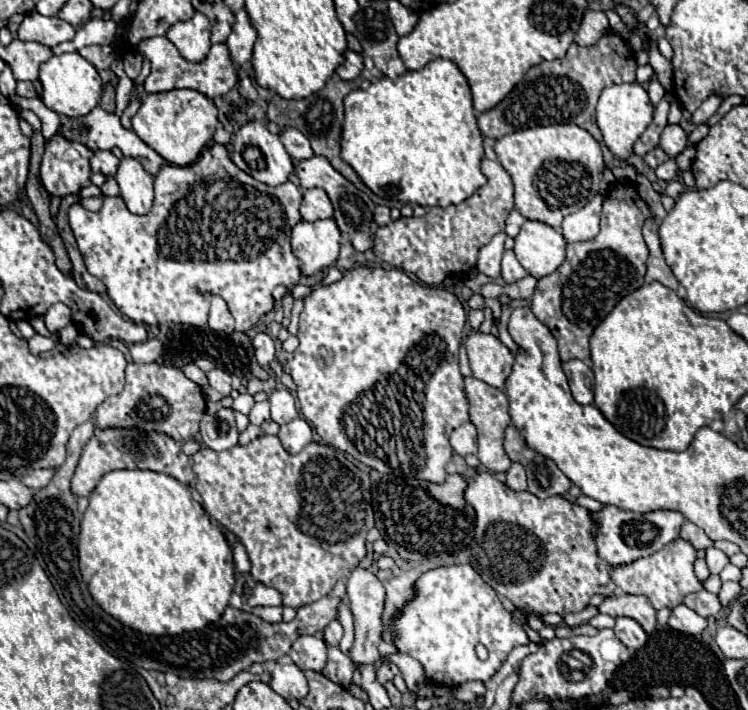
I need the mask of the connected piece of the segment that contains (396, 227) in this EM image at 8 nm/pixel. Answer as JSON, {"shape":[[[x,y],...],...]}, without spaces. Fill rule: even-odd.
{"shape":[[[483,158],[481,172],[487,176],[487,184],[481,186],[471,198],[463,200],[461,204],[447,206],[447,208],[433,206],[433,208],[427,208],[427,214],[421,218],[415,218],[415,216],[399,218],[397,222],[391,222],[389,226],[377,228],[375,238],[373,238],[375,256],[379,256],[383,262],[387,262],[395,268],[401,268],[405,272],[415,274],[421,282],[425,282],[429,286],[443,282],[445,276],[449,276],[449,274],[471,272],[477,264],[479,248],[485,246],[497,232],[505,230],[505,220],[507,220],[509,212],[513,210],[513,182],[511,182],[511,176],[505,172],[505,168],[495,160]]]}

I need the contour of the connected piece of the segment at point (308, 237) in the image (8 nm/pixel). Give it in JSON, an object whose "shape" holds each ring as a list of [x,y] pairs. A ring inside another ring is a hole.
{"shape":[[[317,220],[317,222],[299,222],[291,232],[291,248],[297,260],[301,262],[301,274],[303,276],[315,276],[327,266],[333,266],[339,256],[341,246],[341,232],[335,224],[335,220]]]}

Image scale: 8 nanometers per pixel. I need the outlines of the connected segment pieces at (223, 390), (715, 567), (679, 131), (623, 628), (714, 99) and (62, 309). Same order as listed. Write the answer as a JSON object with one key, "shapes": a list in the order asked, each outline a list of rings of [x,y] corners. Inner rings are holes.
{"shapes":[[[[211,370],[207,372],[207,378],[209,378],[209,384],[223,396],[229,396],[231,394],[231,376],[223,370]]],[[[717,548],[707,550],[707,566],[713,574],[719,574],[727,564],[729,564],[729,558],[725,556],[725,552],[721,552]]],[[[667,124],[661,132],[661,140],[659,146],[669,154],[669,156],[677,156],[685,150],[687,146],[687,134],[679,124]]],[[[617,618],[615,634],[629,650],[639,650],[647,642],[645,630],[633,618]]],[[[711,94],[695,112],[693,112],[693,120],[697,122],[697,124],[703,124],[703,122],[707,122],[715,112],[717,112],[717,108],[723,104],[723,98],[721,98],[721,94]]],[[[61,302],[59,304],[53,304],[45,312],[45,324],[47,324],[49,332],[59,332],[67,324],[71,324],[71,310],[65,304],[61,304]]]]}

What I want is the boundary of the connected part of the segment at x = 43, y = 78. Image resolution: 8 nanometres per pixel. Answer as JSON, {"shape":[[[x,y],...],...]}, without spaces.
{"shape":[[[79,52],[59,54],[59,56],[53,54],[47,62],[39,66],[39,82],[43,86],[41,100],[45,102],[45,106],[69,118],[79,118],[89,114],[99,104],[99,98],[103,94],[103,82],[95,66],[87,62]]]}

